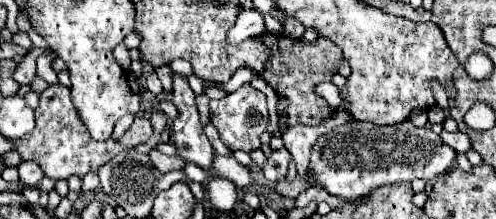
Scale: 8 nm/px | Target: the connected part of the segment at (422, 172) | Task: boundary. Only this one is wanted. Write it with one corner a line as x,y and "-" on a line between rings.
409,120
393,126
373,126
367,122
343,124
323,134
311,150
311,172
315,184
327,188
329,194
343,200
355,200
367,192
395,182
411,182
415,178
435,180
443,176
457,160
457,154
433,130
417,128

